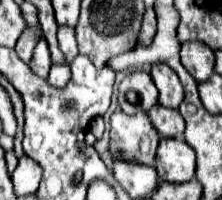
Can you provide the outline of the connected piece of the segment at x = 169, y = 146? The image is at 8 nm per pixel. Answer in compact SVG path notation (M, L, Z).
M162 139L156 153L158 177L166 183L186 183L194 177L194 149L184 139Z

